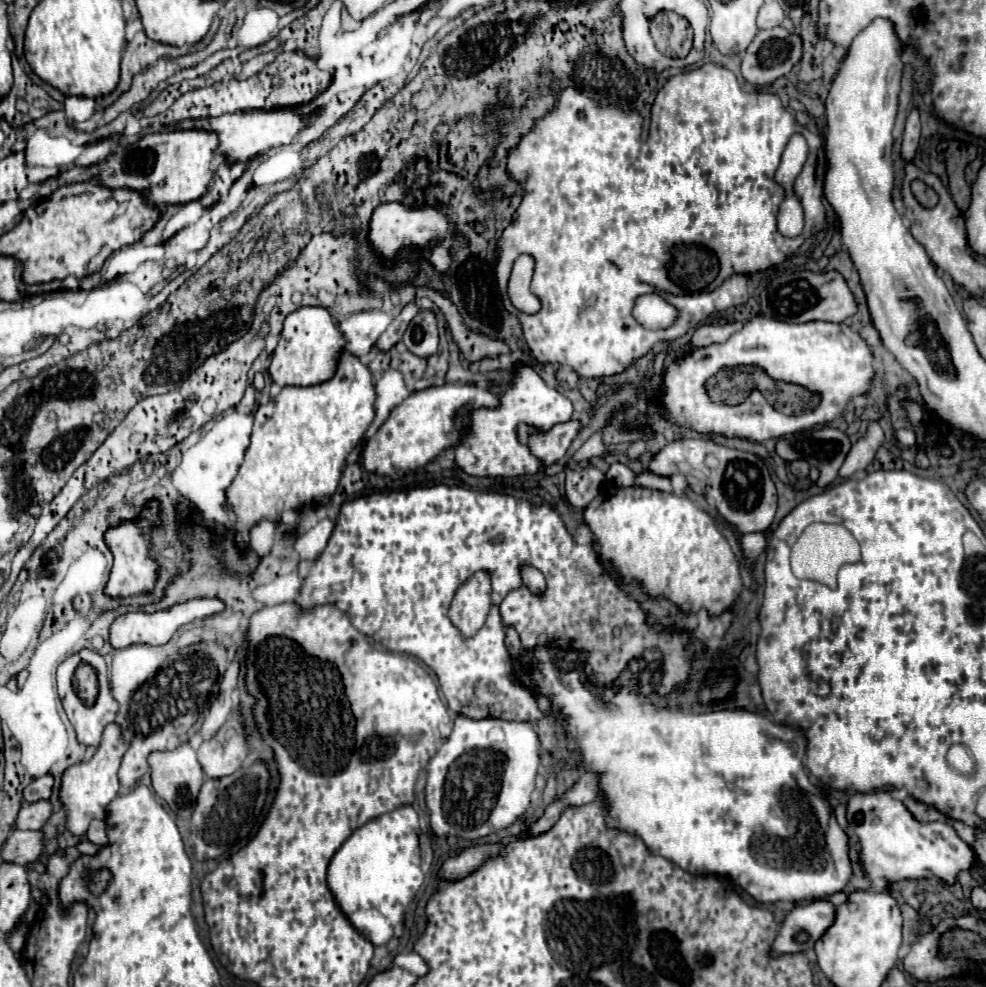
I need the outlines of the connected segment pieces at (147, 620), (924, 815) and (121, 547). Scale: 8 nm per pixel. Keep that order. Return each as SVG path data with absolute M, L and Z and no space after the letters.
M192 599L192 601L186 601L186 603L178 603L174 607L170 607L168 611L158 611L158 613L142 613L142 611L136 611L136 613L126 613L122 617L118 617L112 627L110 627L110 643L112 647L116 649L122 649L122 647L128 647L128 645L134 645L134 643L146 643L146 645L164 645L170 641L170 637L176 633L178 627L186 625L186 623L192 623L196 619L204 619L208 615L214 615L214 613L220 613L224 609L224 603L220 599Z
M904 799L904 807L908 807L908 811L914 815L914 819L916 821L920 821L920 823L932 823L932 821L938 821L942 815L936 811L936 809L930 809L930 807L926 807L926 805L922 805L922 803L918 803L916 799Z
M150 499L144 503L144 507L136 519L120 521L116 527L110 527L104 533L104 543L112 551L112 557L114 557L110 577L108 577L108 583L104 587L104 595L114 597L114 599L124 599L124 597L140 595L140 593L150 593L154 589L156 579L158 579L158 571L160 571L160 563L150 557L148 545L150 545L152 529L158 529L162 525L160 513L162 513L160 501Z

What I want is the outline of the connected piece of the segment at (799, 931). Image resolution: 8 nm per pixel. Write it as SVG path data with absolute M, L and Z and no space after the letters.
M816 899L796 905L784 919L772 945L774 955L812 949L824 931L834 923L836 907L828 899Z

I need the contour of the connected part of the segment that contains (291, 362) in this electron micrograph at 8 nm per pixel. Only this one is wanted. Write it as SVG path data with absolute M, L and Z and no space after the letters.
M300 307L286 317L280 343L272 353L272 363L268 367L272 379L280 385L318 385L328 381L334 371L338 357L344 353L344 337L336 327L334 317L324 307Z

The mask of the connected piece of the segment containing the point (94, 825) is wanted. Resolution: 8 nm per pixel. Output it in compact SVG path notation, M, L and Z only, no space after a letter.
M92 821L90 823L90 829L86 833L88 841L96 843L98 847L104 847L108 843L108 837L106 837L106 823L104 821Z

